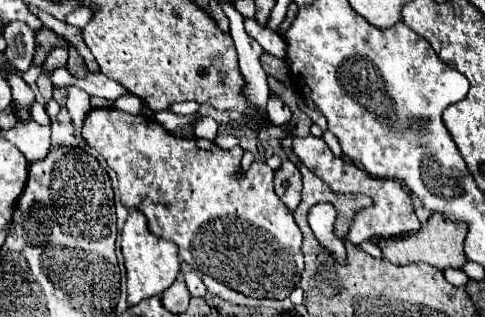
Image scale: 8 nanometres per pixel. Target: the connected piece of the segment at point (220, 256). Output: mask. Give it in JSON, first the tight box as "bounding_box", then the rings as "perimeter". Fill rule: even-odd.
{"bounding_box":[82,108,304,298],"perimeter":[[[96,108],[88,114],[88,118],[84,120],[84,128],[82,128],[82,134],[88,142],[90,148],[94,148],[94,156],[100,156],[99,162],[109,175],[112,184],[118,184],[118,190],[120,190],[120,202],[126,206],[126,208],[136,208],[140,210],[146,220],[148,220],[148,230],[160,238],[166,238],[170,242],[174,242],[178,246],[178,256],[190,264],[192,268],[200,270],[202,274],[206,276],[212,276],[214,280],[218,280],[220,284],[244,294],[244,296],[252,296],[252,298],[286,298],[290,296],[290,292],[300,284],[300,274],[304,270],[304,260],[302,260],[302,232],[300,228],[296,226],[294,218],[292,218],[292,212],[280,202],[280,198],[276,196],[274,192],[274,172],[266,166],[266,162],[262,160],[256,160],[252,162],[252,166],[244,172],[244,174],[238,174],[240,170],[240,160],[242,160],[242,154],[244,150],[240,146],[234,146],[230,150],[222,150],[218,148],[212,140],[202,140],[202,138],[192,138],[192,140],[186,140],[186,138],[178,138],[174,134],[170,134],[164,126],[160,126],[156,120],[146,120],[144,116],[132,116],[128,112],[120,112],[120,110],[114,110],[114,108]]]}

